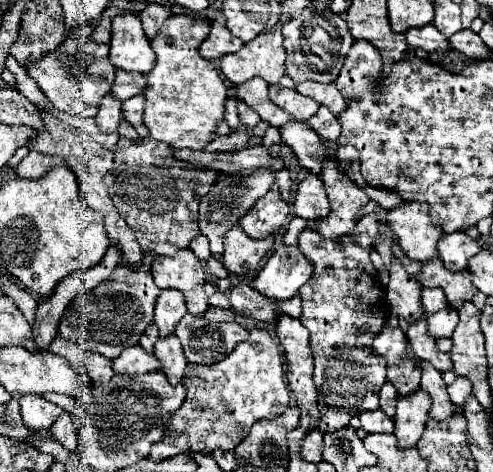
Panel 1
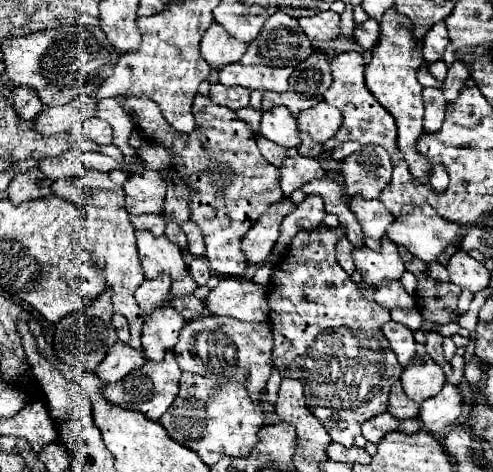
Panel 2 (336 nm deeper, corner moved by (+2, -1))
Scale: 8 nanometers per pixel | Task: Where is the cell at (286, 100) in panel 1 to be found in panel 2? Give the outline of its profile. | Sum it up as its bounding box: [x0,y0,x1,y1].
[258,107,300,149]

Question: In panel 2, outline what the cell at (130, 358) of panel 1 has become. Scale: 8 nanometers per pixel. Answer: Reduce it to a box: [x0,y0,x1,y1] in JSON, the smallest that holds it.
[94,341,146,383]

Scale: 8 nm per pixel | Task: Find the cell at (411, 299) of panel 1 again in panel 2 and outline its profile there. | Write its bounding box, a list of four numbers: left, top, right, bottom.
[352,237,406,285]

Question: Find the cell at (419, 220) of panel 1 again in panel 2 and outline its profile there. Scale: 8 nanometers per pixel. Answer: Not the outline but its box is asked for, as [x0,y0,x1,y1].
[348,195,394,249]

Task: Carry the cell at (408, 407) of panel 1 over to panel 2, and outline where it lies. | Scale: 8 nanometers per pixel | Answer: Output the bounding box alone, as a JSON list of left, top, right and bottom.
[400,355,446,403]

